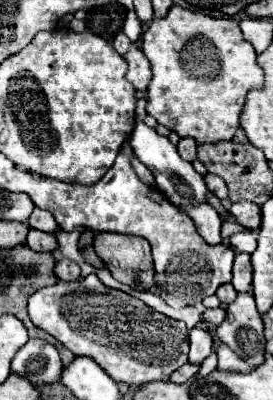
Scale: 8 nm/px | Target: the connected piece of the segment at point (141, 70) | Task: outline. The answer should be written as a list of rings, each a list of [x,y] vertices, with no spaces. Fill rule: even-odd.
[[[132,44],[130,50],[124,54],[124,60],[128,62],[128,72],[126,72],[126,80],[130,80],[134,84],[136,90],[146,92],[148,82],[150,82],[150,62],[144,58],[140,46]]]

